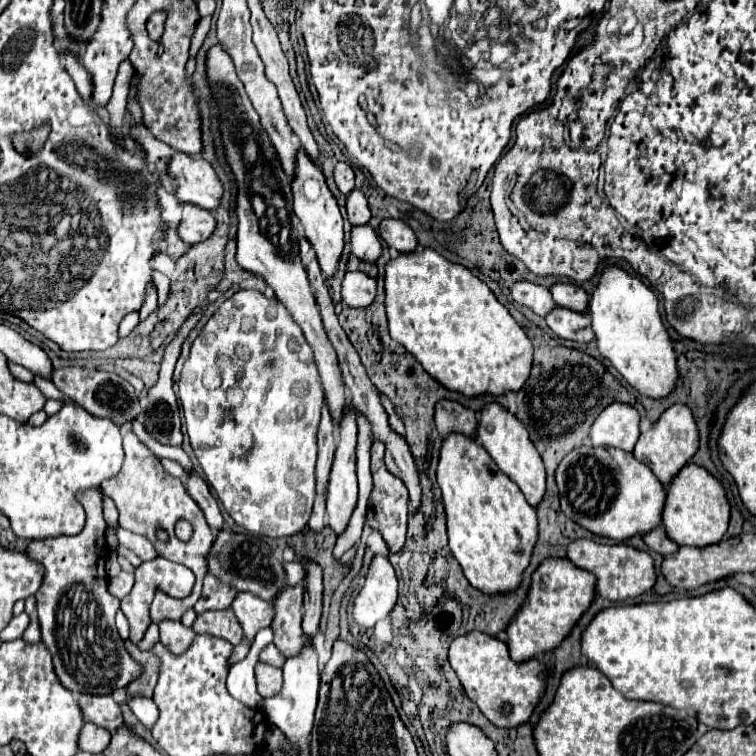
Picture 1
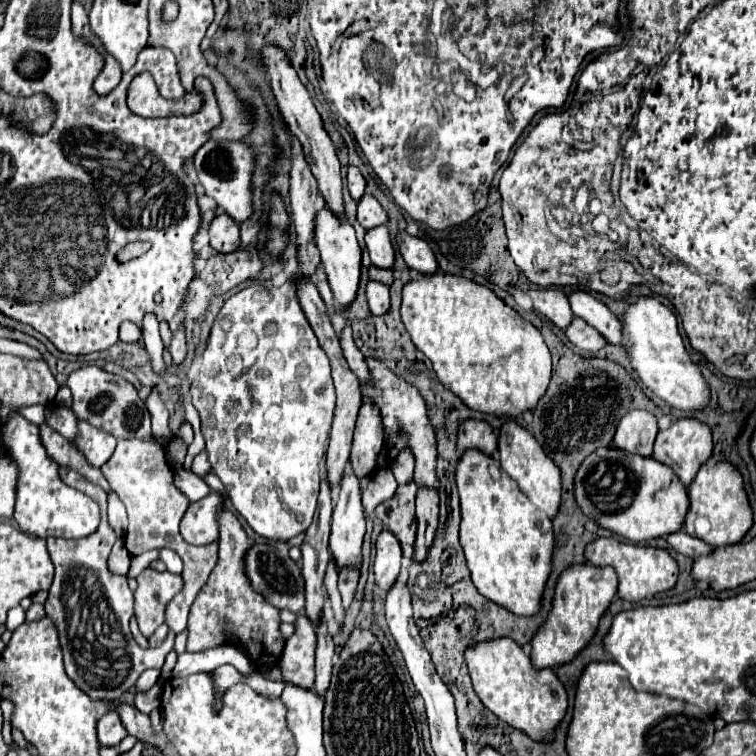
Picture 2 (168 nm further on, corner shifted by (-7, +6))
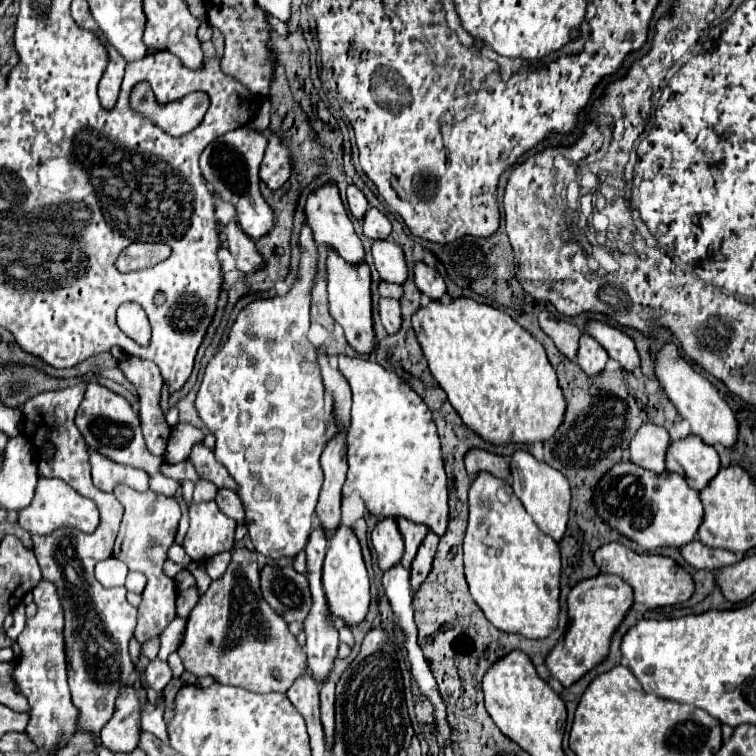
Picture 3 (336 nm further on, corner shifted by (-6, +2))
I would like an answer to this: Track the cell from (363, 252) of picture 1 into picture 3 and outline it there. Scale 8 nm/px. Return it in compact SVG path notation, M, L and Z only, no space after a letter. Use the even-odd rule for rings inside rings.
M392 239L374 241L372 255L376 271L380 273L382 281L404 285L404 281L408 279L408 267L404 261L404 251L398 243L394 243Z

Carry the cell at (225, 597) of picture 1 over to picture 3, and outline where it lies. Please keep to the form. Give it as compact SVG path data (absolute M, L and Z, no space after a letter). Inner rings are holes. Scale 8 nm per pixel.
M236 549L232 553L232 561L226 573L218 581L212 581L206 595L200 597L192 609L184 641L178 647L178 655L184 663L184 669L196 677L212 677L220 685L234 685L254 693L286 693L296 679L306 675L306 653L296 637L288 631L288 623L278 617L278 613L274 613L274 609L264 601L260 593L260 569L256 565L256 553L248 549ZM272 669L280 671L282 677L278 681L272 677Z

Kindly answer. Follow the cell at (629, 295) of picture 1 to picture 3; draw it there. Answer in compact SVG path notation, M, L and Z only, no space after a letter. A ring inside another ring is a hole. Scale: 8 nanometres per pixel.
M668 343L662 347L662 353L656 357L656 377L664 387L668 399L678 409L680 417L686 419L692 427L692 433L702 437L704 443L712 447L734 447L738 443L738 421L730 409L730 405L720 397L718 389L700 373L696 373L684 359L678 355L678 347Z

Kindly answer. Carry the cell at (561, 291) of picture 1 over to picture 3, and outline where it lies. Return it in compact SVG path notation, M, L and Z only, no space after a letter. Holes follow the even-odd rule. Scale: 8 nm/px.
M592 321L588 323L586 331L608 351L608 355L620 363L620 367L628 373L632 373L634 369L640 367L640 355L636 351L636 345L634 341L624 335L622 331L606 325L606 323L600 323L600 321Z

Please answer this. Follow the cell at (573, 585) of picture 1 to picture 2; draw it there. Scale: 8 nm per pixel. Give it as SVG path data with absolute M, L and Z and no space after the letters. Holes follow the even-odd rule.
M591 563L567 567L557 579L551 611L531 639L531 663L537 669L545 669L571 661L597 631L599 619L615 595L617 577L611 567L595 567Z

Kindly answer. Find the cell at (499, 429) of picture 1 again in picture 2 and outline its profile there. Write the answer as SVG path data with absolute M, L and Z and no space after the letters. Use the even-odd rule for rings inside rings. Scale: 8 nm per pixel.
M513 419L505 421L499 431L499 461L501 467L513 477L519 485L519 489L531 499L531 503L547 513L549 517L555 517L561 501L561 473L559 467L543 453L541 445L535 441L535 437L521 425L517 425Z

